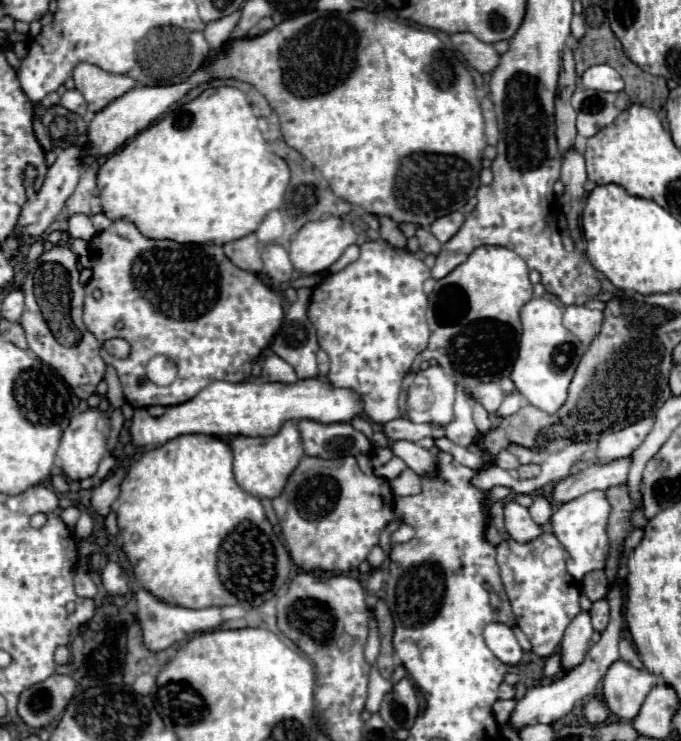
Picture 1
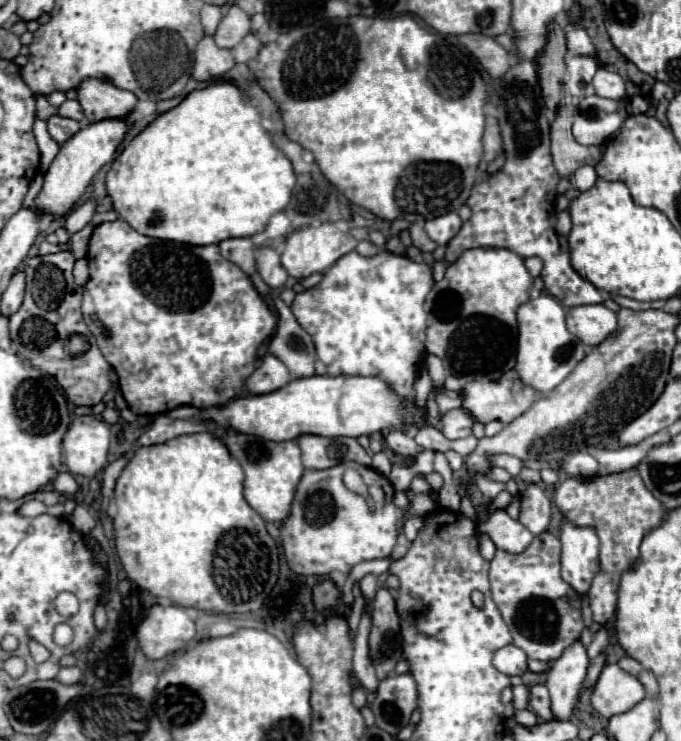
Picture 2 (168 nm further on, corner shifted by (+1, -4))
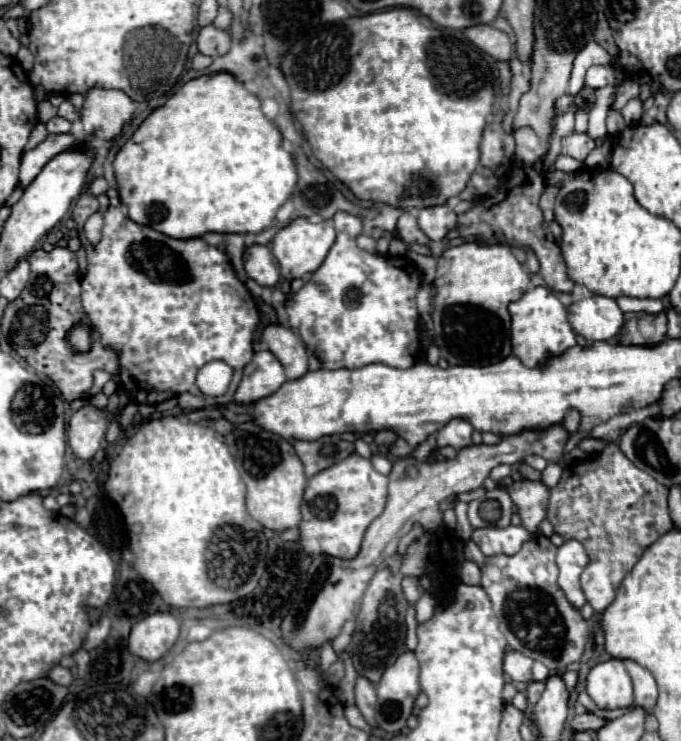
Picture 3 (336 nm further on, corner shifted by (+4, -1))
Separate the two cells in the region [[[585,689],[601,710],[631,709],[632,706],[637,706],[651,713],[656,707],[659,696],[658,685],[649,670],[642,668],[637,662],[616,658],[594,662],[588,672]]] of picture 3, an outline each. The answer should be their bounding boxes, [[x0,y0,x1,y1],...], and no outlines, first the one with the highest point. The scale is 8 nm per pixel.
[[585,659,634,710],[624,660,659,713]]

